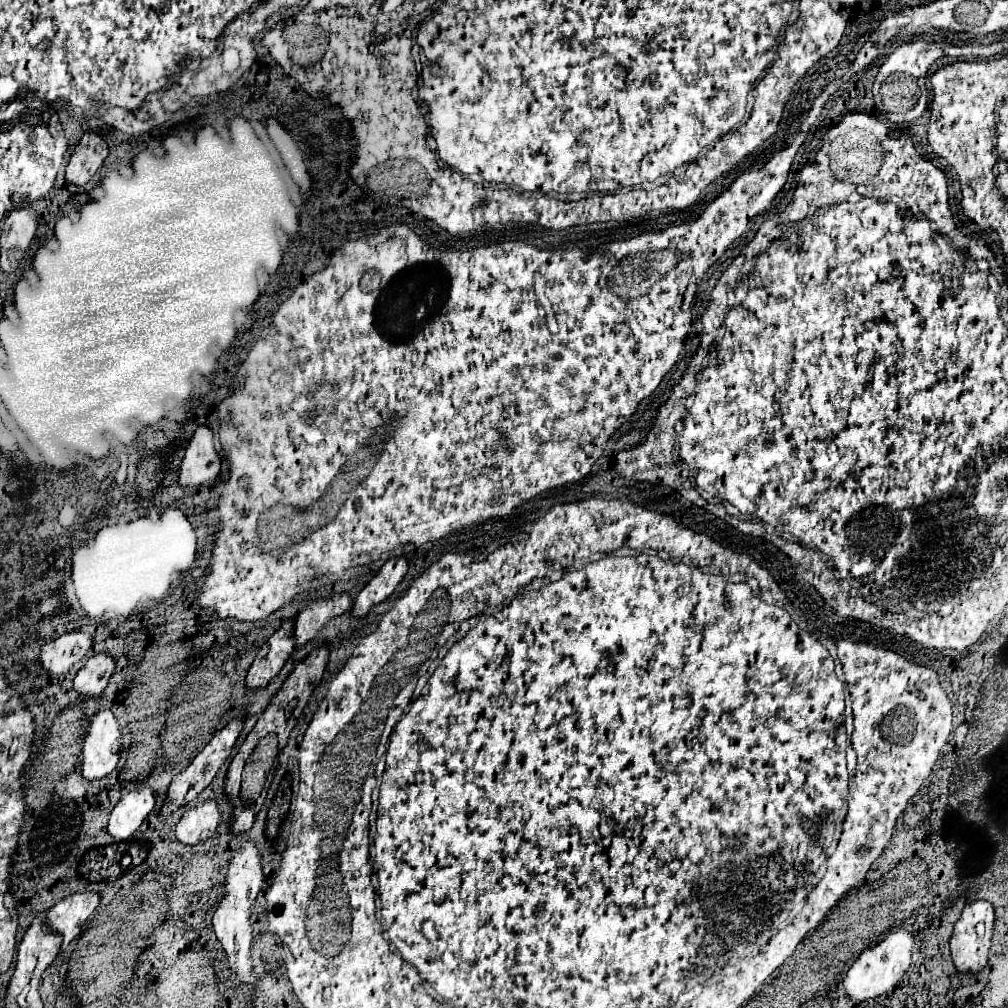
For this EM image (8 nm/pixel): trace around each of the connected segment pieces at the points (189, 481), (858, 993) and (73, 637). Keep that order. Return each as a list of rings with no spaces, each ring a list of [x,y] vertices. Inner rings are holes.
[[[200,425],[194,431],[190,445],[184,453],[184,459],[180,463],[180,469],[178,469],[180,487],[204,485],[216,479],[220,471],[220,463],[222,459],[212,443],[212,429],[206,425]]]
[[[904,929],[890,931],[880,943],[864,949],[860,957],[854,961],[854,969],[848,969],[848,975],[844,979],[844,989],[852,1005],[864,1007],[862,1003],[886,995],[910,969],[910,951],[912,951],[912,937]]]
[[[72,631],[46,643],[38,653],[38,663],[46,673],[68,673],[74,663],[82,661],[92,649],[92,635],[86,631]]]

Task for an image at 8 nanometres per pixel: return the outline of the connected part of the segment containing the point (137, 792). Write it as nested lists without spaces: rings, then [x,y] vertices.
[[[140,783],[132,793],[126,793],[120,803],[112,809],[108,821],[108,833],[118,839],[126,841],[134,835],[134,831],[142,825],[148,813],[154,809],[154,793],[148,785]]]

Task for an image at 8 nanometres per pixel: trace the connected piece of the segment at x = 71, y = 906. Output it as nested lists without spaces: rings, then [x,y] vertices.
[[[76,893],[62,901],[58,901],[46,915],[44,923],[50,931],[62,935],[62,947],[66,949],[68,943],[80,935],[82,925],[92,915],[92,911],[98,907],[100,895],[98,893]]]

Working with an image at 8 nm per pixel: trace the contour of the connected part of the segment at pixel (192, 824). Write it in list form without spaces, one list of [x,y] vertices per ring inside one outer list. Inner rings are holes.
[[[214,801],[200,803],[184,811],[180,823],[176,825],[176,839],[184,845],[198,845],[216,835],[220,821],[220,809]]]

